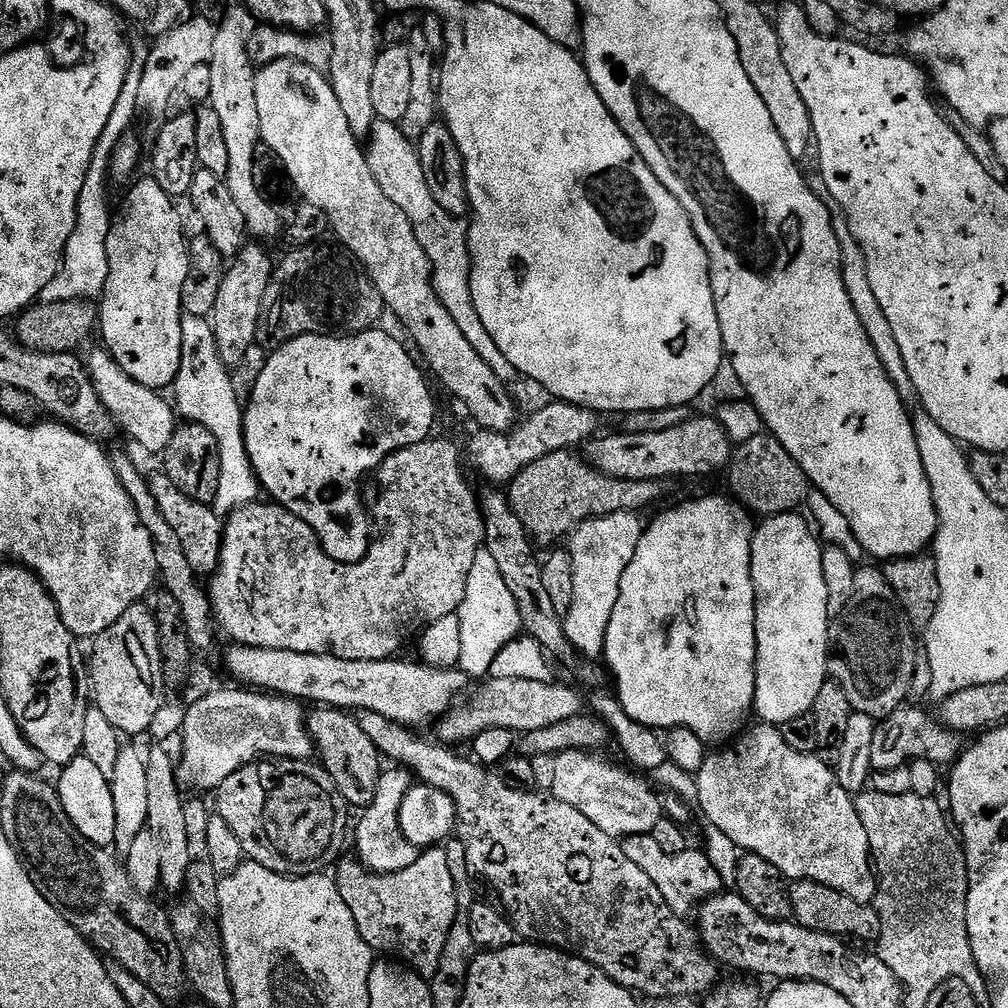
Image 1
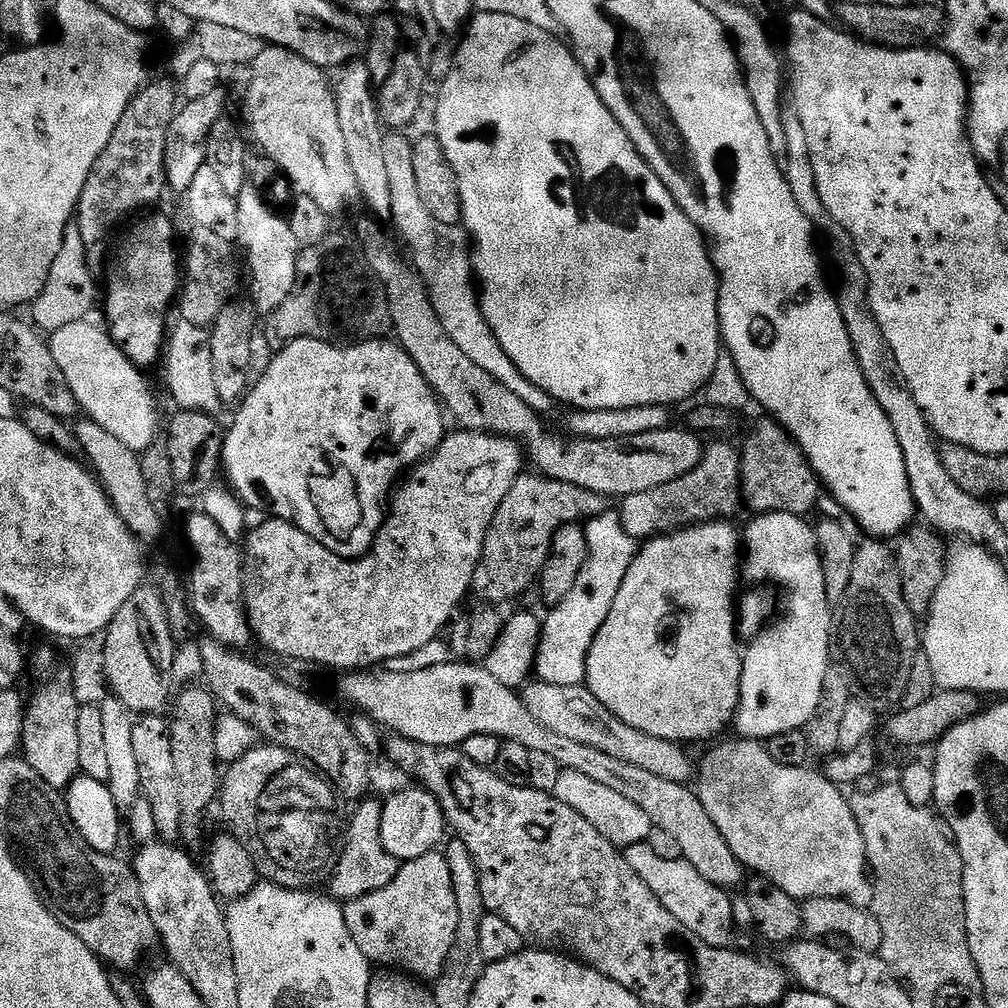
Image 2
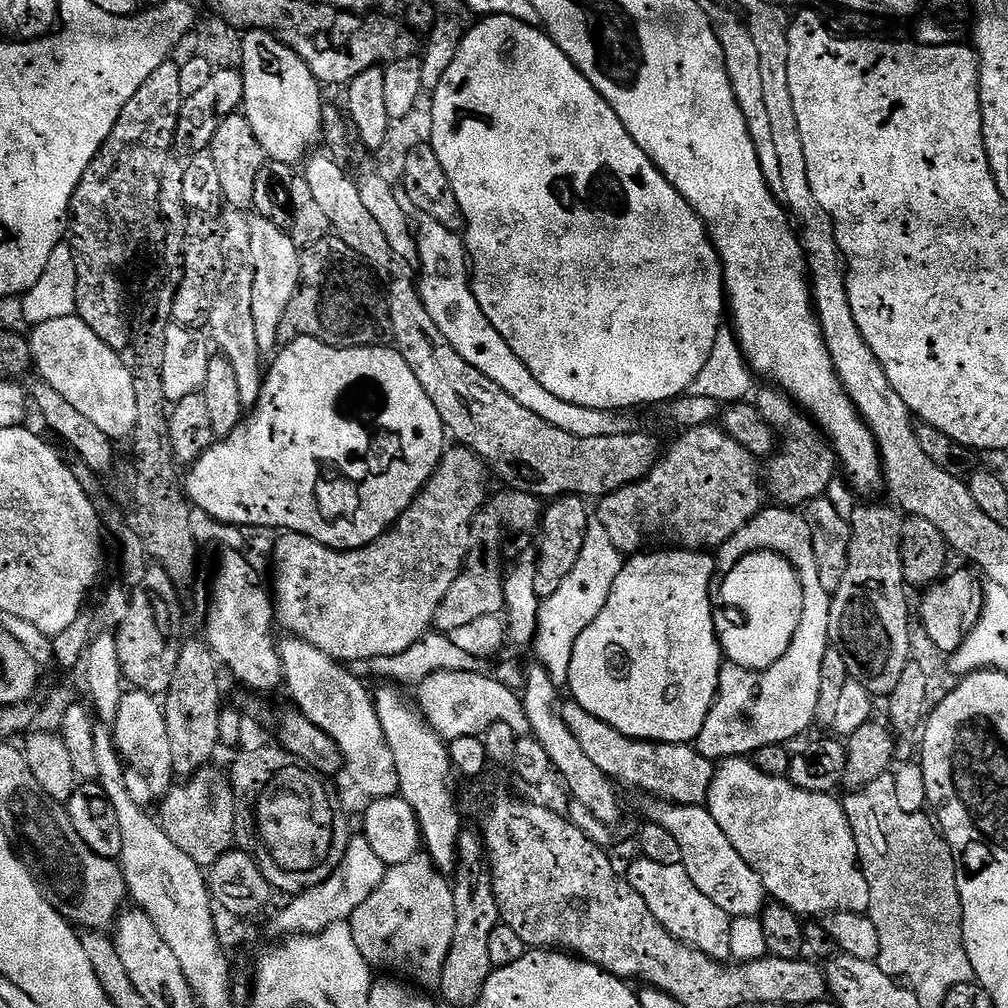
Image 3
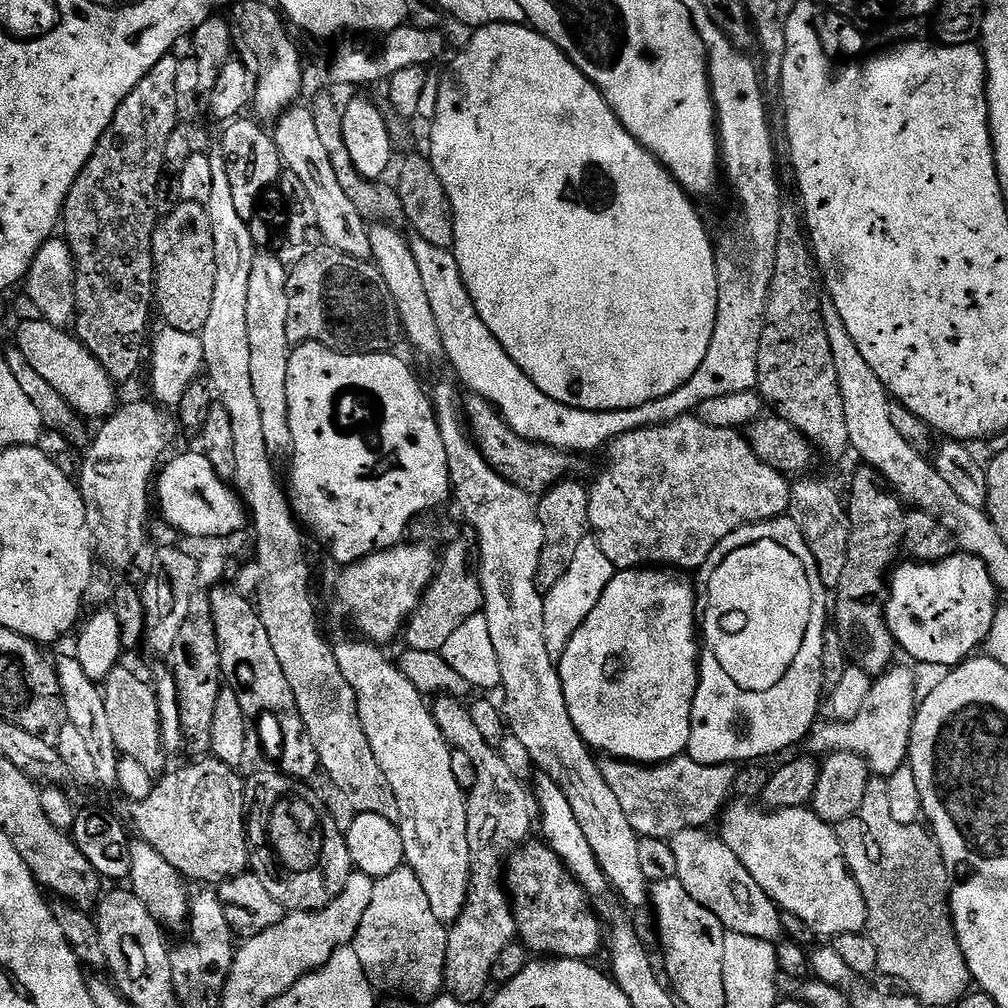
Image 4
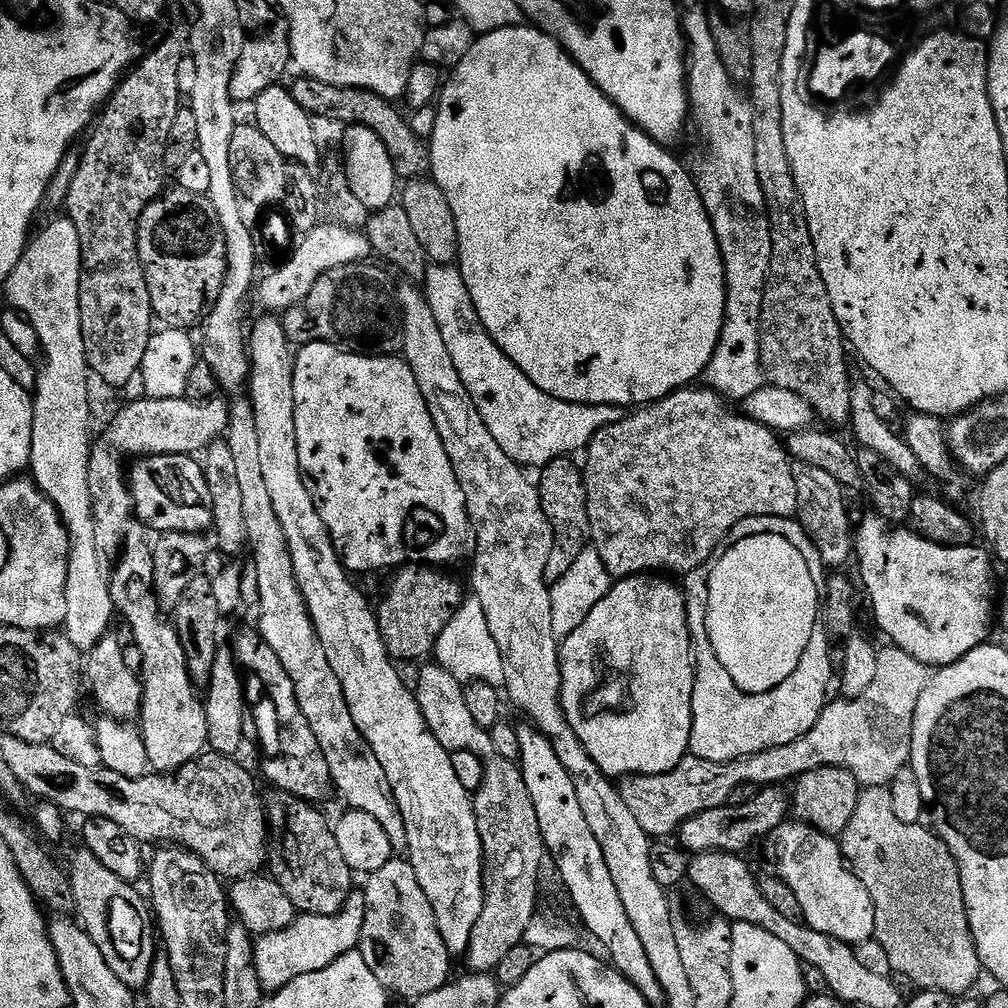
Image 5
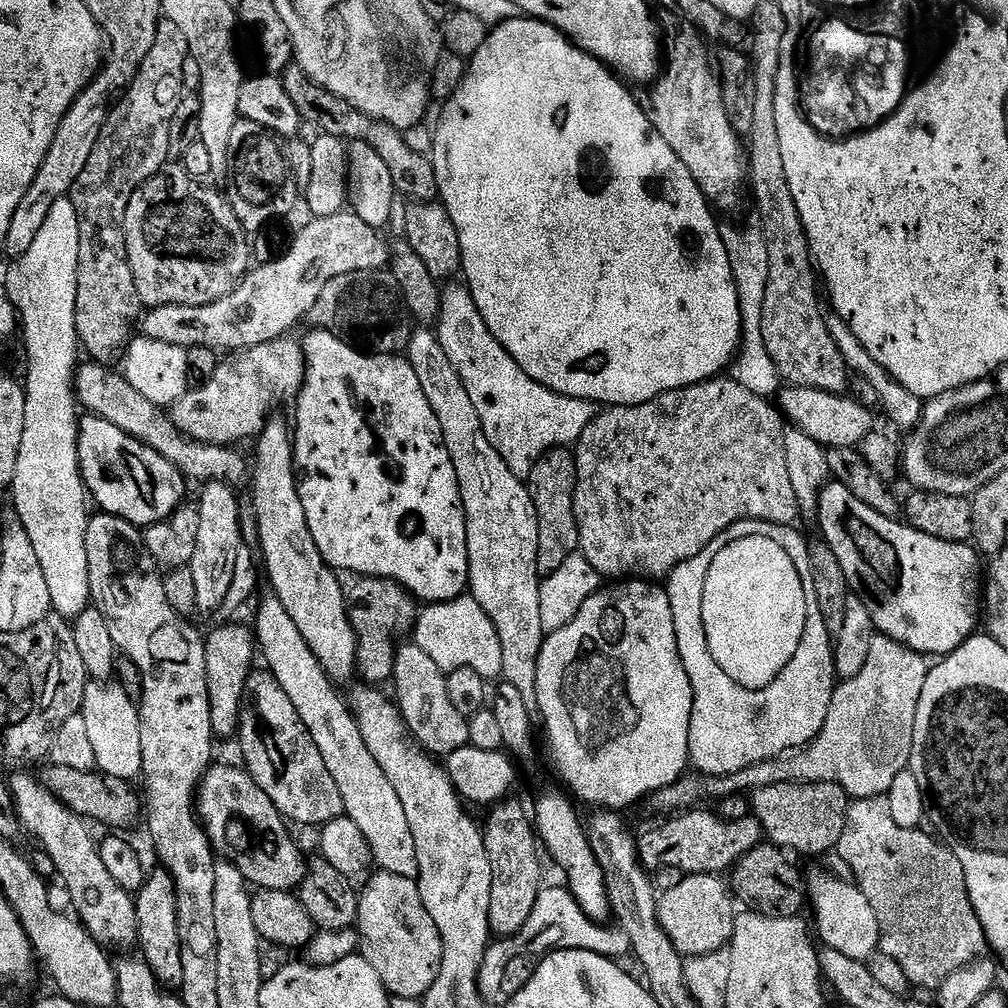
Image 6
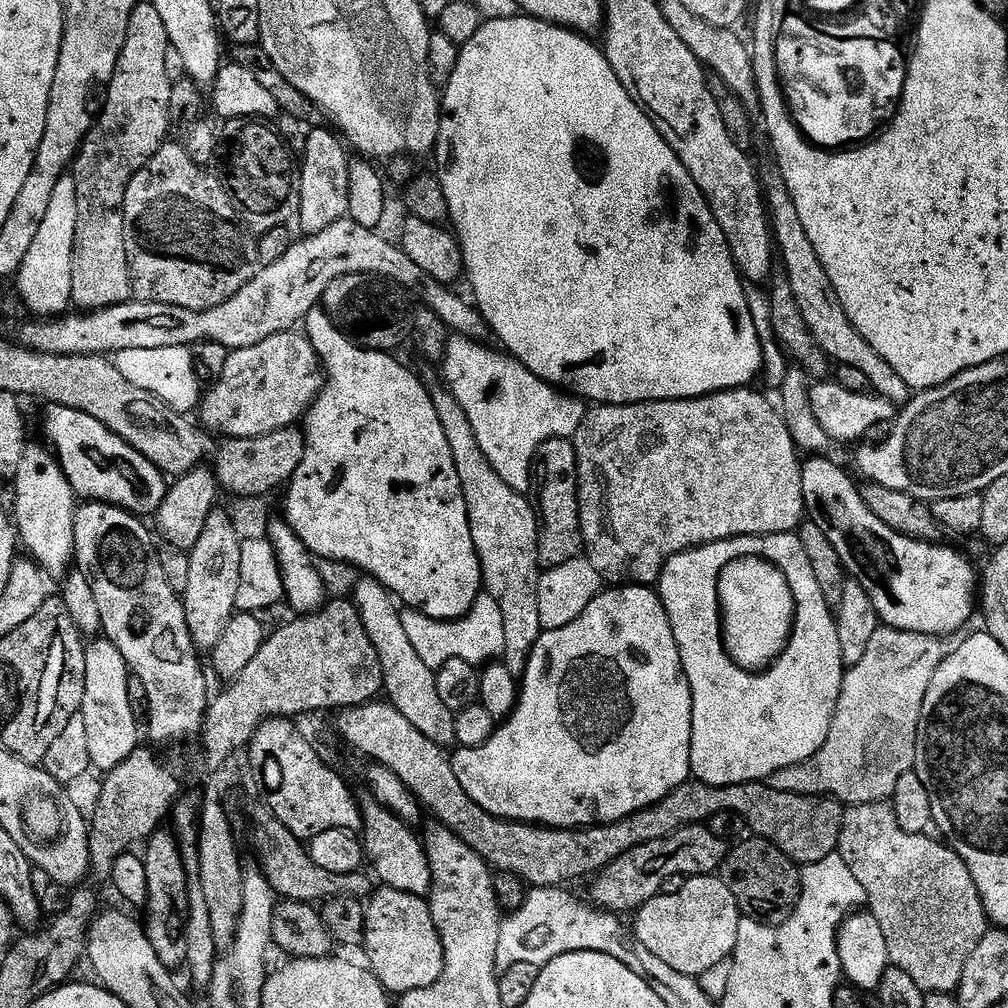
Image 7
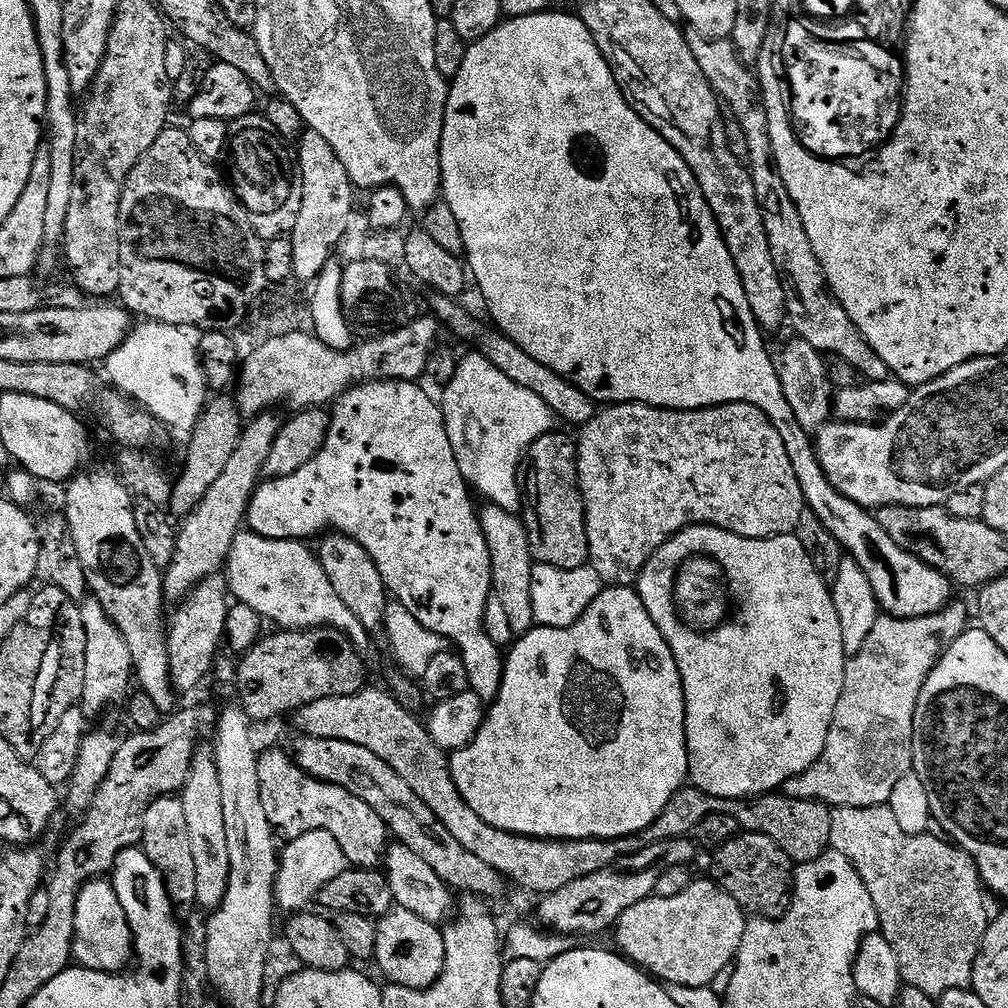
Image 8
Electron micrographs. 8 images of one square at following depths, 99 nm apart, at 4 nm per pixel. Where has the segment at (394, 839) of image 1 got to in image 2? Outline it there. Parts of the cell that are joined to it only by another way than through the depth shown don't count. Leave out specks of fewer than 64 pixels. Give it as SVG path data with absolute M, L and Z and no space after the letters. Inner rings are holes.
M367 800L355 805L356 813L353 814L349 824L347 821L346 831L342 836L342 847L330 872L330 877L332 876L330 892L340 902L357 900L374 890L382 890L382 886L386 886L402 871L401 861L395 860L380 841L381 801Z

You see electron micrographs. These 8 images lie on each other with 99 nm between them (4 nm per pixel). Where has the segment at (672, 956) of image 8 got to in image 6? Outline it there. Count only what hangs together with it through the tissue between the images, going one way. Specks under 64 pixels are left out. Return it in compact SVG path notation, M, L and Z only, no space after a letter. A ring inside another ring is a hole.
M685 875L684 880L674 890L659 897L656 906L658 922L666 938L670 938L672 945L685 958L717 952L731 941L737 913L732 912L734 900L730 895L729 885L720 880L723 879L719 875Z

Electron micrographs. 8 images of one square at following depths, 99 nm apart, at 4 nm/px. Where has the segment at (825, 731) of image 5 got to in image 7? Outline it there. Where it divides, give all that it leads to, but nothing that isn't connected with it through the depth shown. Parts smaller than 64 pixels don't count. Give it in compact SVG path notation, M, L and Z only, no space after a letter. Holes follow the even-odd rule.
M887 626L877 628L862 662L851 665L843 675L838 706L830 722L830 734L826 734L826 742L822 742L822 750L806 762L789 764L786 770L778 770L766 783L774 790L782 790L782 794L830 796L845 806L887 801L894 794L900 777L916 767L922 702L926 690L930 690L930 682L934 682L938 666L944 661L944 644L945 641L938 636L903 632Z

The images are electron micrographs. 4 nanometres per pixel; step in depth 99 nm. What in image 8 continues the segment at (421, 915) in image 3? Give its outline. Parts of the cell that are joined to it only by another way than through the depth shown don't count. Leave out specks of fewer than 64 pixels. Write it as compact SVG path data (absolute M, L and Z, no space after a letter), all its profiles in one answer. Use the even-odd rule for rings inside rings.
M393 907L391 912L381 916L376 924L376 955L374 964L380 967L382 975L388 979L389 985L397 988L431 988L434 982L438 982L438 978L444 969L446 962L446 946L444 945L444 933L439 927L430 922L426 922L426 918L418 918L418 914L410 914L410 910L405 908Z

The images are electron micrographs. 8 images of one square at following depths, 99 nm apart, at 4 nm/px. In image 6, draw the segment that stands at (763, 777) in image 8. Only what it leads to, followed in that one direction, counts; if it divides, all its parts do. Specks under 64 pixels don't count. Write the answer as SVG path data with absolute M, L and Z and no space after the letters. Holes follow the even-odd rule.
M739 520L736 524L731 524L725 532L718 534L718 538L714 538L701 554L680 564L666 578L671 613L681 626L676 633L678 650L686 674L690 674L694 690L688 758L691 767L705 776L738 774L738 770L746 770L758 762L791 754L797 748L807 748L822 730L826 714L830 710L832 695L836 693L838 677L834 644L824 623L816 618L809 618L806 631L802 634L800 651L806 656L808 652L808 660L793 660L792 665L782 674L778 674L778 678L774 678L774 682L770 682L770 686L765 688L738 686L734 678L730 678L730 674L726 674L726 670L722 670L710 654L706 630L700 626L702 595L713 557L729 540L739 541L754 534L768 538L768 532L772 532L772 528L764 528L764 522L761 520Z

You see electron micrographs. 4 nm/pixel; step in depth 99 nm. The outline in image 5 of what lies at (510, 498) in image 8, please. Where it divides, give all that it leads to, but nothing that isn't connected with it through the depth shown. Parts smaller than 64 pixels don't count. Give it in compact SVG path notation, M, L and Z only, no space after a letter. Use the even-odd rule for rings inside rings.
M444 264L429 265L422 281L422 288L427 301L430 302L434 318L437 319L438 326L442 330L446 350L454 361L459 378L468 387L474 406L478 406L478 414L482 414L482 422L486 422L486 430L494 434L494 442L502 446L502 450L515 464L528 470L531 468L540 470L559 456L571 457L576 454L572 452L578 451L579 448L580 451L587 449L594 434L598 434L598 430L609 428L626 415L625 409L616 408L613 404L571 404L538 390L538 386L534 386L530 378L526 378L526 374L522 374L511 360L502 355L496 343L493 342L492 335L480 324L477 311L474 309L473 298L470 297L459 267Z

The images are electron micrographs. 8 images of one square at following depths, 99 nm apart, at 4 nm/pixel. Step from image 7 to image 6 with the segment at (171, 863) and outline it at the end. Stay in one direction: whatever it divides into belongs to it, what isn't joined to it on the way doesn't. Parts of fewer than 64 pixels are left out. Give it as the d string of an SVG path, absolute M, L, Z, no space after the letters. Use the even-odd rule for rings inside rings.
M163 866L149 871L144 885L135 893L138 914L138 952L144 963L150 966L154 978L162 988L179 990L182 986L182 940L178 930L178 902L176 883Z

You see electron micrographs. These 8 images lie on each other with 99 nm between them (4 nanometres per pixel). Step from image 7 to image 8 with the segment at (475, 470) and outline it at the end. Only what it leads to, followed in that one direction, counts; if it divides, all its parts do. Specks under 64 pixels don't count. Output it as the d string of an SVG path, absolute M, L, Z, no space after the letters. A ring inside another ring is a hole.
M493 504L481 507L478 515L482 534L486 538L486 546L490 550L492 591L498 598L498 602L502 602L513 634L531 632L536 624L534 606L530 602L530 578L534 561L528 541L528 532L524 529L524 521L517 513L507 512Z

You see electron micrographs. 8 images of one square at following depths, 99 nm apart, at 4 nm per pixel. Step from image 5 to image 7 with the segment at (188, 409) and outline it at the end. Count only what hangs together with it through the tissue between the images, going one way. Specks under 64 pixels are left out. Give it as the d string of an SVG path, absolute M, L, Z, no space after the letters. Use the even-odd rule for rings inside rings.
M296 330L279 332L266 338L266 342L258 342L258 346L229 351L222 378L207 389L198 405L199 423L209 433L221 432L221 437L230 440L274 434L274 430L293 427L300 422L296 420L303 416L305 419L325 379L318 354L307 335Z

